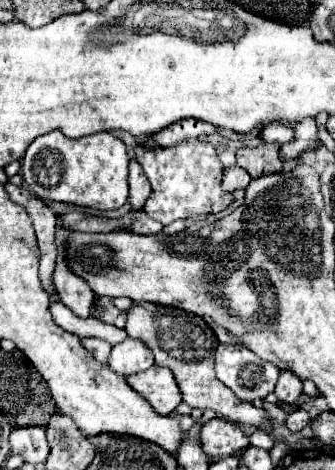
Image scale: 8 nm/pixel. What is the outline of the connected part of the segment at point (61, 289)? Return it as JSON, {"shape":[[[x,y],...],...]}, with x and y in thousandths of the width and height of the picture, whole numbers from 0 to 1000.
{"shape":[[[167,485],[167,519],[173,519],[173,557],[167,557],[167,579],[161,579],[161,609],[167,621],[179,626],[179,638],[191,651],[203,651],[233,677],[263,677],[269,672],[269,655],[281,647],[281,638],[293,634],[275,613],[263,609],[257,596],[233,591],[227,583],[215,583],[197,566],[191,553],[191,511],[197,498],[209,498],[215,489],[197,485]]]}

